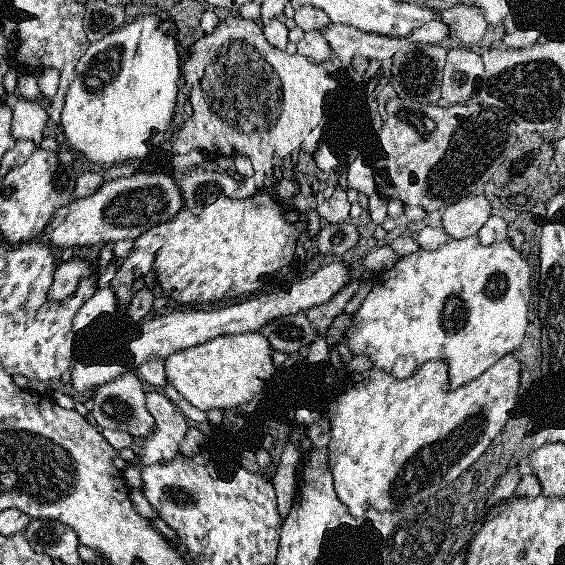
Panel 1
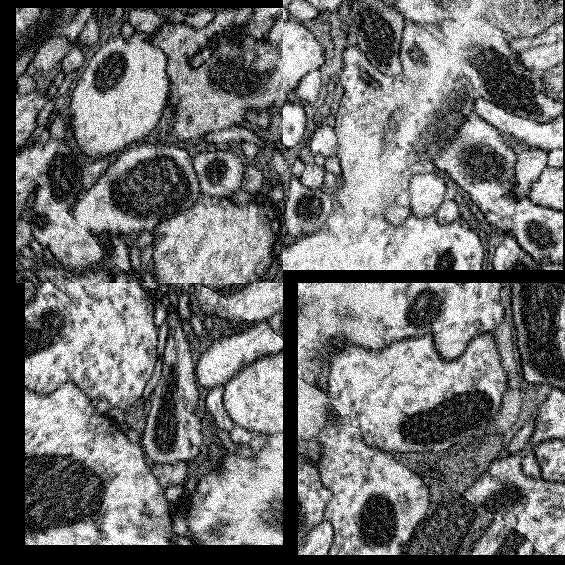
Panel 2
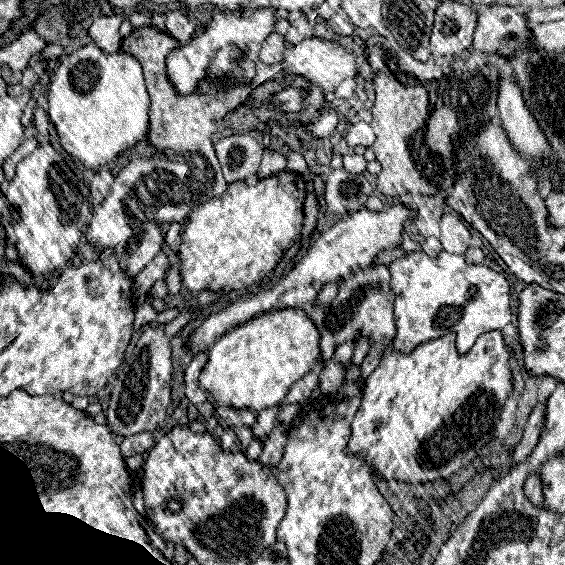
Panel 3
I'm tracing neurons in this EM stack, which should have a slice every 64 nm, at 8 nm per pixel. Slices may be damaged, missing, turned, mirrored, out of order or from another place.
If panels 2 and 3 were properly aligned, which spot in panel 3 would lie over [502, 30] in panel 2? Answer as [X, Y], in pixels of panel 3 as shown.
[534, 6]

